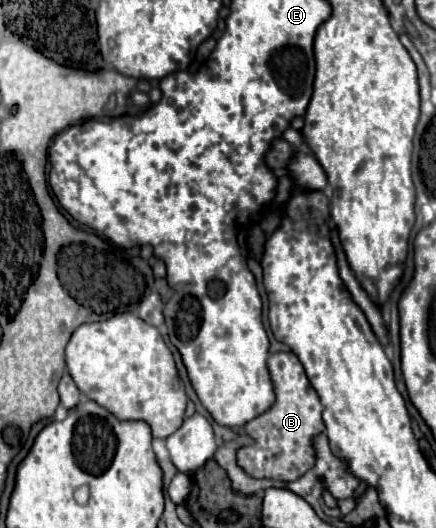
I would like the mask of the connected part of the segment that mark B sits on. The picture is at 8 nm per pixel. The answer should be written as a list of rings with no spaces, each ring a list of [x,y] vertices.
[[[276,352],[268,358],[268,370],[274,384],[276,402],[270,410],[250,420],[244,428],[254,440],[250,446],[242,446],[236,452],[238,466],[252,478],[270,478],[280,482],[292,482],[304,476],[316,464],[314,436],[324,430],[322,404],[312,388],[304,366],[292,352]]]

